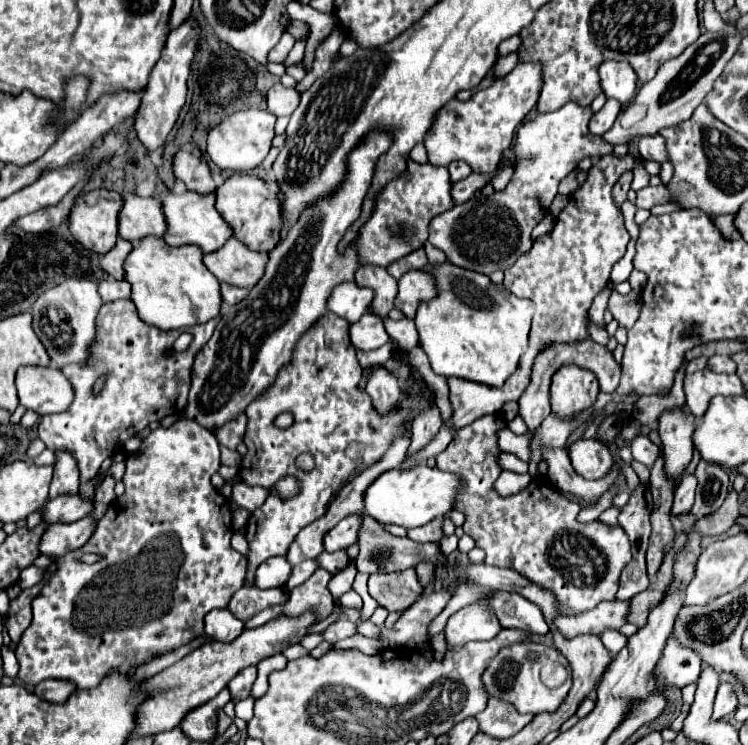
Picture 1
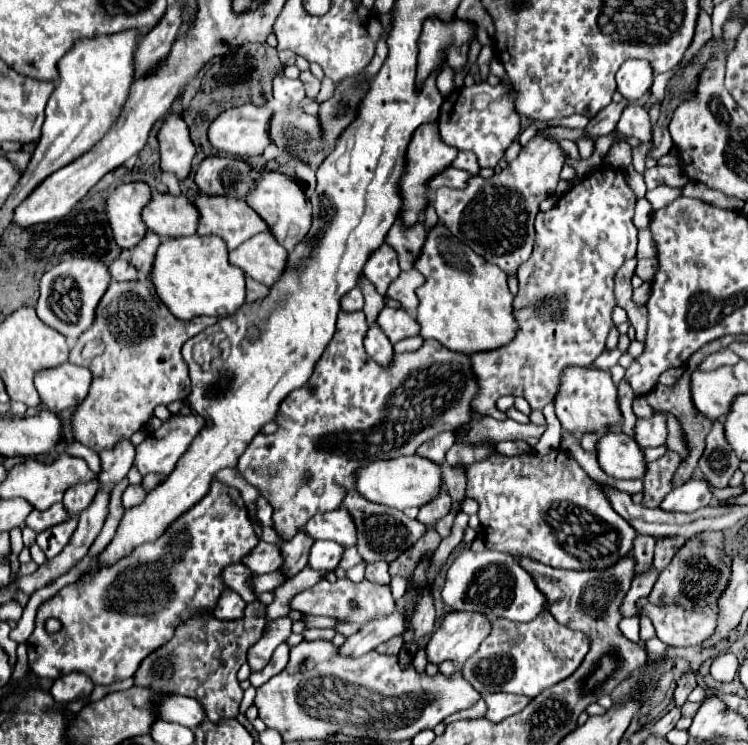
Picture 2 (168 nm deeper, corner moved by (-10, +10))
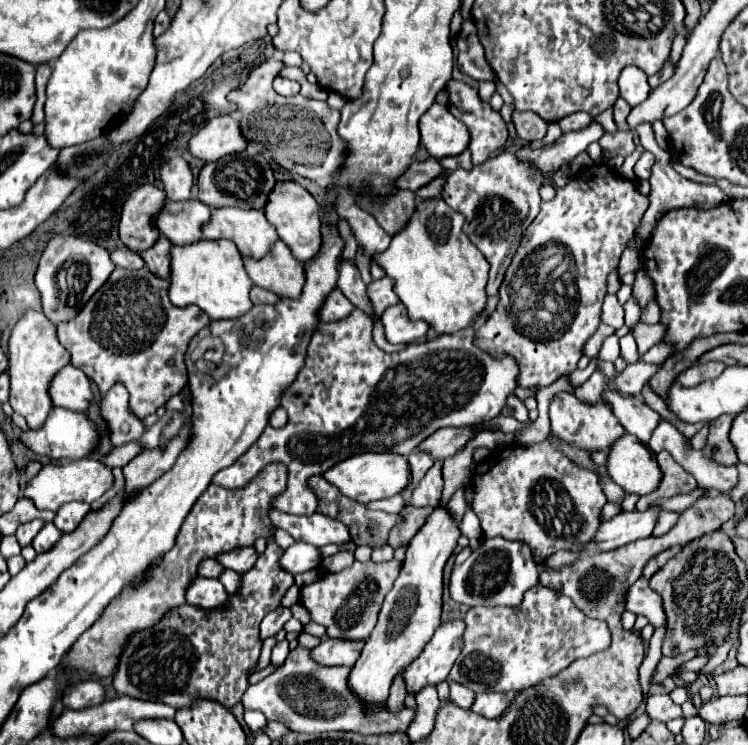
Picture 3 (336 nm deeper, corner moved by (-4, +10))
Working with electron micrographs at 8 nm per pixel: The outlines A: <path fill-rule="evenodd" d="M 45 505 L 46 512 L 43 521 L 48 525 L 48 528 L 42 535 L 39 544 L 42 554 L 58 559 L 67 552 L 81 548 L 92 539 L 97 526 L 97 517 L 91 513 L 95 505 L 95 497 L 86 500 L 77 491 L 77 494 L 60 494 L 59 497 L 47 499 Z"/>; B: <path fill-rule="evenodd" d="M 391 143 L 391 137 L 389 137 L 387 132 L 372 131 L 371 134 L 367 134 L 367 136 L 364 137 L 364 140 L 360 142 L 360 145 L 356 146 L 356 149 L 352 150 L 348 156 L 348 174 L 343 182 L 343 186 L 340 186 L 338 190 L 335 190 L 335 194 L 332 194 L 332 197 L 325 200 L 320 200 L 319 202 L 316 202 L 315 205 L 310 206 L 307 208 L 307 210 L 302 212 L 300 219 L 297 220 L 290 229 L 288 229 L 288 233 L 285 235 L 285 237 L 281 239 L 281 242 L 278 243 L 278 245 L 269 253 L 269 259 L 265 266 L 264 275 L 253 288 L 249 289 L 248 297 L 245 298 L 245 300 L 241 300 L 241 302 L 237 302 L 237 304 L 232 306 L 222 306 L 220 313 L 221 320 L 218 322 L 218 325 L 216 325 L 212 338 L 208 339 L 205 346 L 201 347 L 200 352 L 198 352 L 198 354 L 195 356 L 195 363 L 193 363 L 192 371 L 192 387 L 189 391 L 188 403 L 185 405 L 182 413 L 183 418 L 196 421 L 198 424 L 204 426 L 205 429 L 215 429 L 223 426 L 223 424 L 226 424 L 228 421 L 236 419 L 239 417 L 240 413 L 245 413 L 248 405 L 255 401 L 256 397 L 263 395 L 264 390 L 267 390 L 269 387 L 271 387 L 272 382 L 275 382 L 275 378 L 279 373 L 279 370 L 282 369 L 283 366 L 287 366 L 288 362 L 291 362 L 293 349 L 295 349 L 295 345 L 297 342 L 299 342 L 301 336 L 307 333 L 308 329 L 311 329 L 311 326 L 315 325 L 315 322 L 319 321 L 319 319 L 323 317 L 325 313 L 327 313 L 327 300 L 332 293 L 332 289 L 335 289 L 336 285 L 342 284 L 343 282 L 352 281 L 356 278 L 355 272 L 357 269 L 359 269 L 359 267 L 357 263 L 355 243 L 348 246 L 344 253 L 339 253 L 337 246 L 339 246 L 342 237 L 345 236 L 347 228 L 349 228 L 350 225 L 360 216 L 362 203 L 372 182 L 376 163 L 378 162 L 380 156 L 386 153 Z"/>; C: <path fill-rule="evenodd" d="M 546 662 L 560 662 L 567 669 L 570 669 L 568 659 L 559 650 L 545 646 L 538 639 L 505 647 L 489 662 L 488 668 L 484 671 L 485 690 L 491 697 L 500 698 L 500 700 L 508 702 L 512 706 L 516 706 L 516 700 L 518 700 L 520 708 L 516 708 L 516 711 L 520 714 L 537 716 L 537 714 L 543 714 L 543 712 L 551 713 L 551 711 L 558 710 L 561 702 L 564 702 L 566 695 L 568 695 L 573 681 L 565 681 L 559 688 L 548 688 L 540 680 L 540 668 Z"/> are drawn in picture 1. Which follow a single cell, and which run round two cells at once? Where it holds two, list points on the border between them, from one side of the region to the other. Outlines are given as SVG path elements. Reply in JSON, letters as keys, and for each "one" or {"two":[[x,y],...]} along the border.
{"A":{"two":[[90,513],[71,522],[56,521],[48,525]]},"B":"one","C":"one"}

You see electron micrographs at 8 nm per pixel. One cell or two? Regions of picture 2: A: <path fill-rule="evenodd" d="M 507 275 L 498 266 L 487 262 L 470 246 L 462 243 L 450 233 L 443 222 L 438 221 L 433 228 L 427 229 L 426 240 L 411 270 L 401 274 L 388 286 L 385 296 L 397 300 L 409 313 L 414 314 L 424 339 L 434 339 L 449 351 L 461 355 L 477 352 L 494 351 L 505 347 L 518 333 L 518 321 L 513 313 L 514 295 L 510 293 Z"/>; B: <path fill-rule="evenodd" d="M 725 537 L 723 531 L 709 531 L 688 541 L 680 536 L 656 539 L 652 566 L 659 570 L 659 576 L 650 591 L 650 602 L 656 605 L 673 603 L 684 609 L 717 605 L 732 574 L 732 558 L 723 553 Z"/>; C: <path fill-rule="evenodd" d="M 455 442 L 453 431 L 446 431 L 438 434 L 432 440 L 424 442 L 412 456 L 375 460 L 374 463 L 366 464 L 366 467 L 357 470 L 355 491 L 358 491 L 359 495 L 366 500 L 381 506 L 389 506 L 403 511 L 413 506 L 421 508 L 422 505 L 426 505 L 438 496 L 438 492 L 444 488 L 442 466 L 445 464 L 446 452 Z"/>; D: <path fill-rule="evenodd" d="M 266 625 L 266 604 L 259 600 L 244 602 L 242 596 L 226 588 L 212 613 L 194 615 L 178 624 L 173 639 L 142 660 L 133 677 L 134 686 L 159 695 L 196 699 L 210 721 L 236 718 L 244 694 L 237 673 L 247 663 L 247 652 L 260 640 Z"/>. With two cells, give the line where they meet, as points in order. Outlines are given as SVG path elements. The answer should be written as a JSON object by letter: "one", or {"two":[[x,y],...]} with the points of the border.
{"A":{"two":[[412,269],[423,277],[423,281],[416,288],[415,296],[418,303],[415,313]]},"B":{"two":[[687,541],[675,552],[668,565],[659,571]]},"C":{"two":[[416,455],[421,455],[441,466]]},"D":{"two":[[247,603],[243,608],[243,614],[238,619],[220,619],[210,614]]}}

